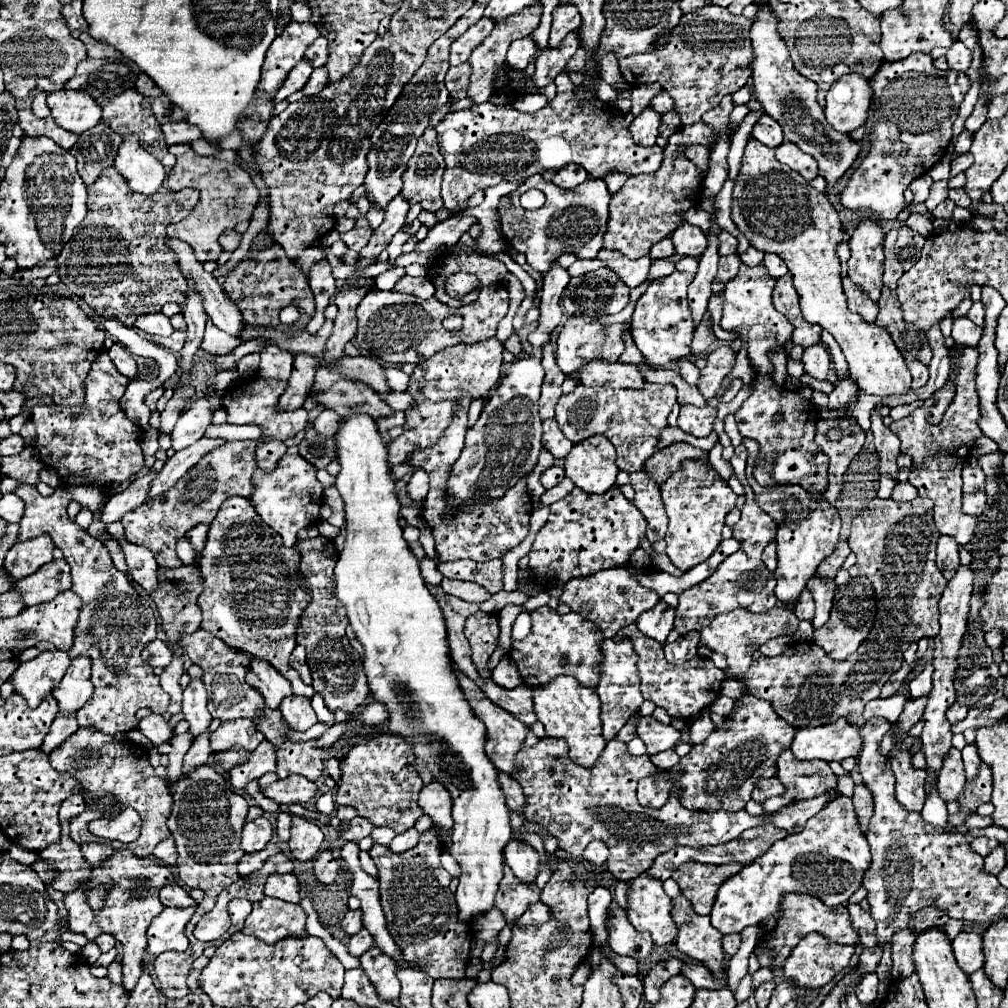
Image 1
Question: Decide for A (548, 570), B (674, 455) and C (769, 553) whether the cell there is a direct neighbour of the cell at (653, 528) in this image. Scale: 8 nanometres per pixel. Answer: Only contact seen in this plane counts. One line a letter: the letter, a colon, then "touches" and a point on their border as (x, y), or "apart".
A: touches (642, 515)
B: touches (652, 477)
C: apart

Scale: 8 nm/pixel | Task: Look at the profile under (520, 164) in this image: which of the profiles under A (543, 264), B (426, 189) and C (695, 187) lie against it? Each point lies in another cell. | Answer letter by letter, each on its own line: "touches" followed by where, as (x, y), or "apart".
A: touches (531, 176)
B: touches (444, 165)
C: touches (650, 172)

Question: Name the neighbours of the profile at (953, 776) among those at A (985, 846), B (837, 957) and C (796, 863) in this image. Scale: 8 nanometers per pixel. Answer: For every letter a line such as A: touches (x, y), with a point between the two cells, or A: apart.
A: apart
B: apart
C: apart

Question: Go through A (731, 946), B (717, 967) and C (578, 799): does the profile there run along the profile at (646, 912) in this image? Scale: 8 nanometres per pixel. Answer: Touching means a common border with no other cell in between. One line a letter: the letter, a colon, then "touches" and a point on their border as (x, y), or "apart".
A: apart
B: touches (673, 920)
C: touches (635, 876)

